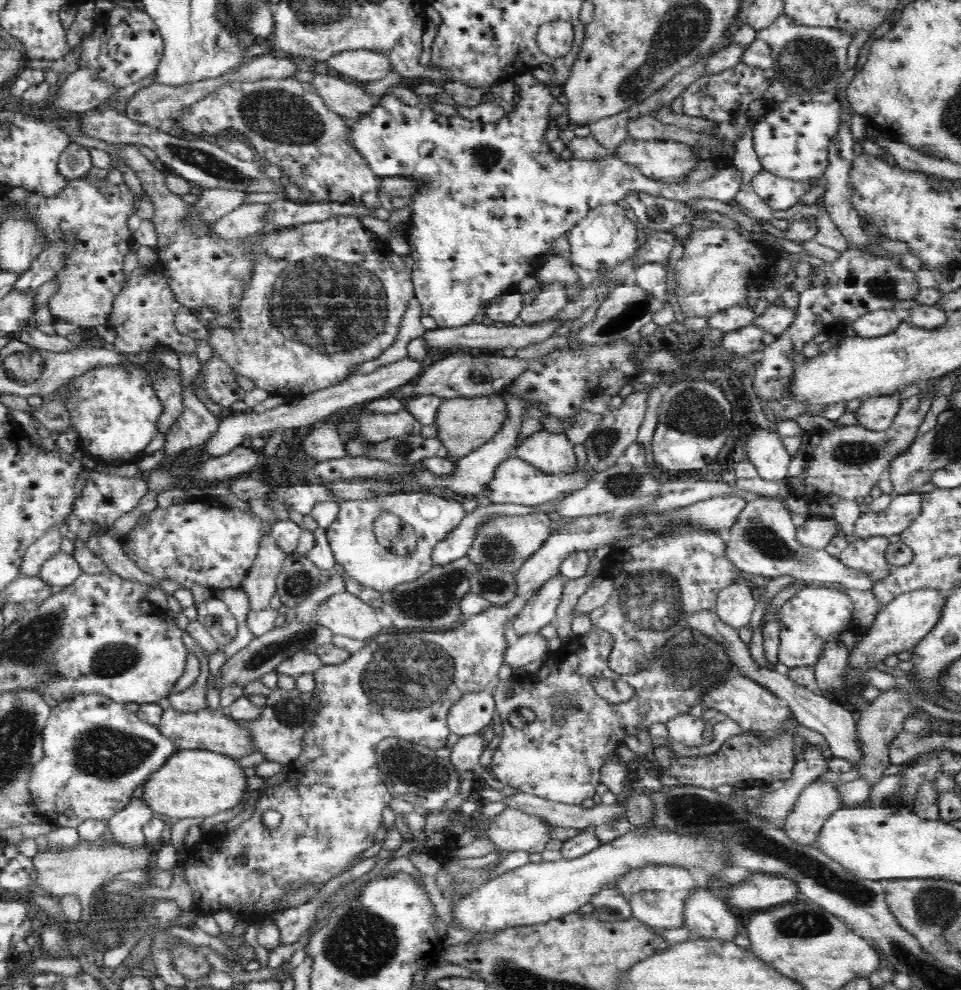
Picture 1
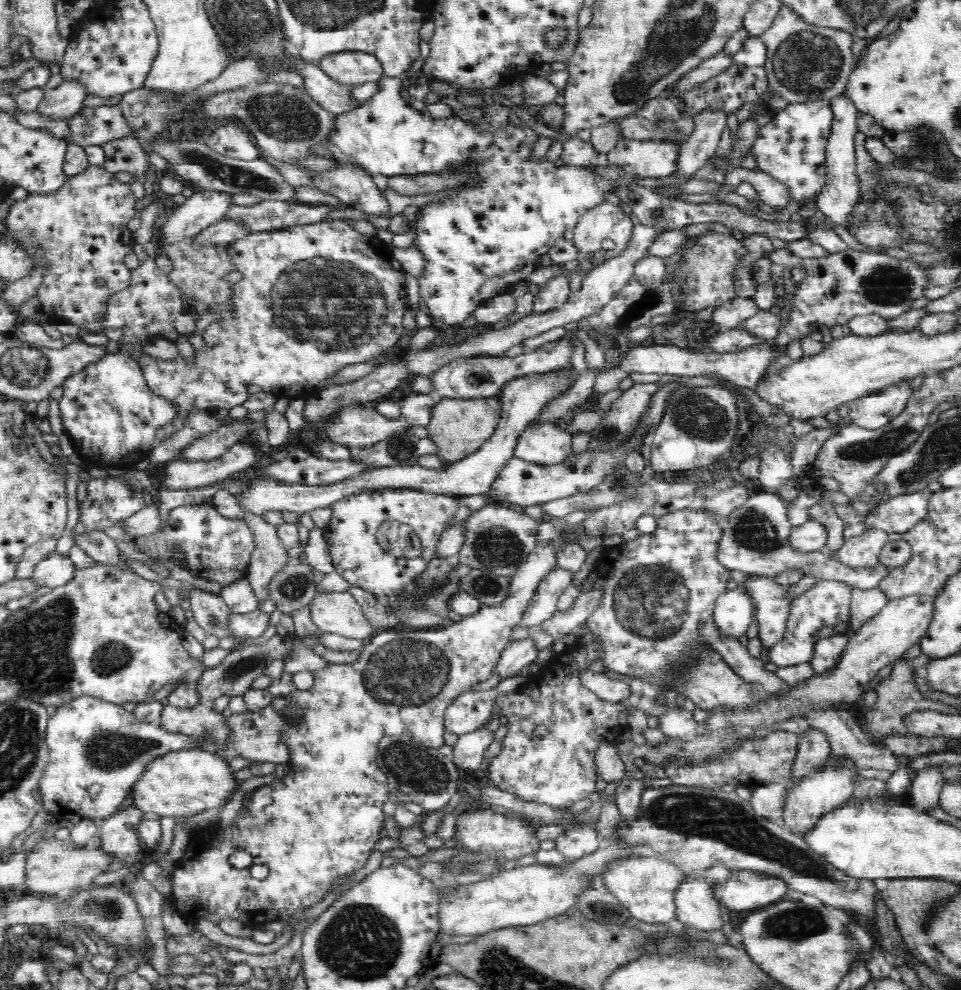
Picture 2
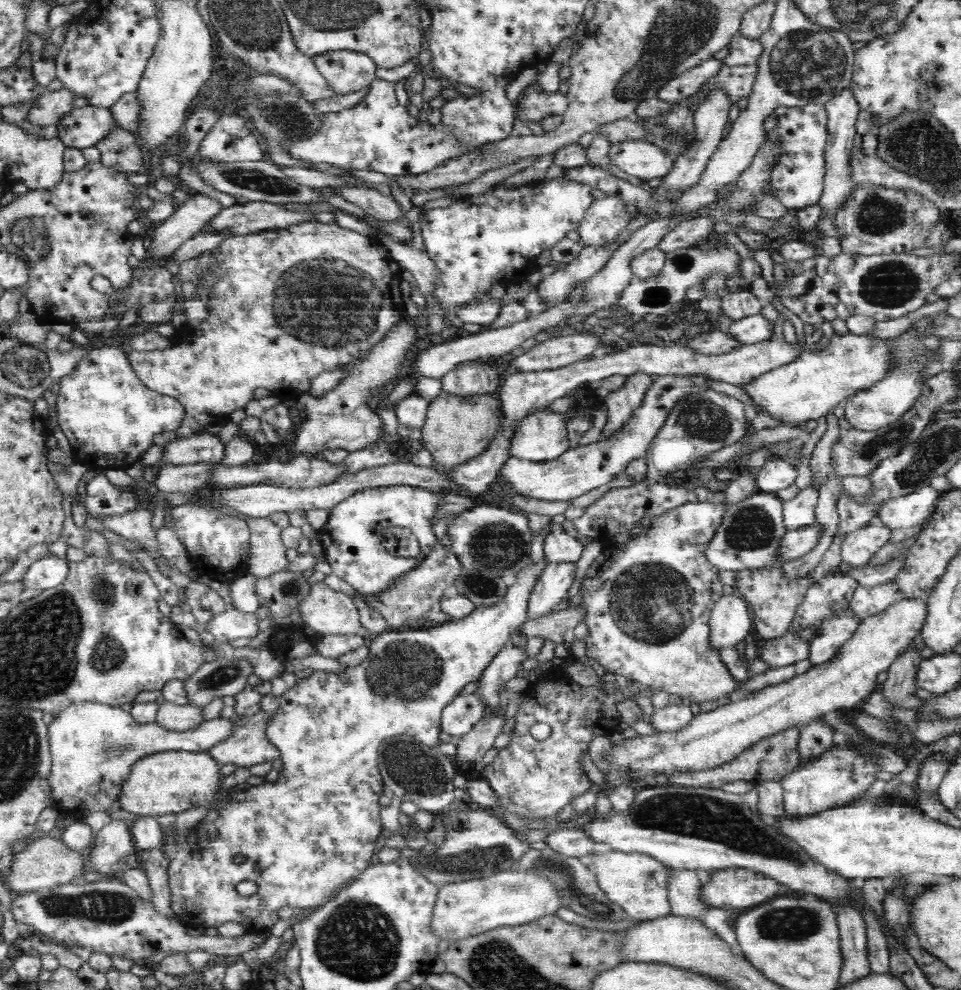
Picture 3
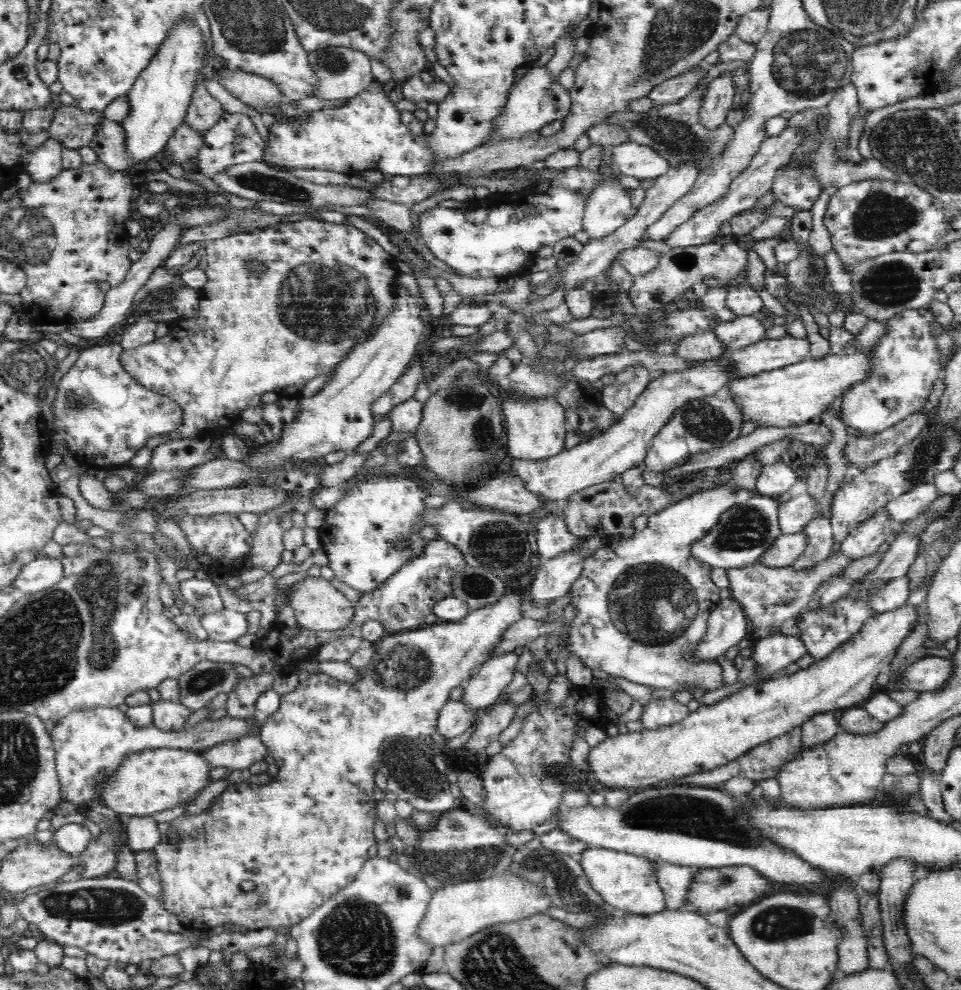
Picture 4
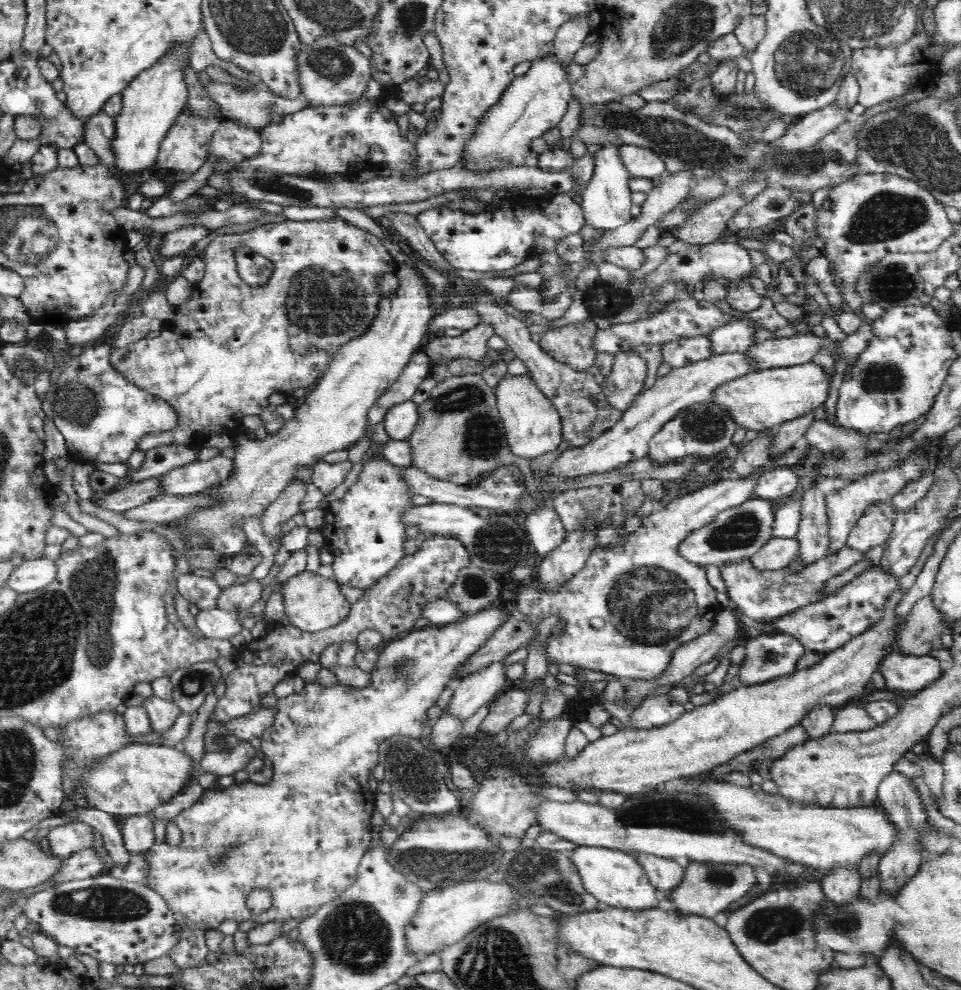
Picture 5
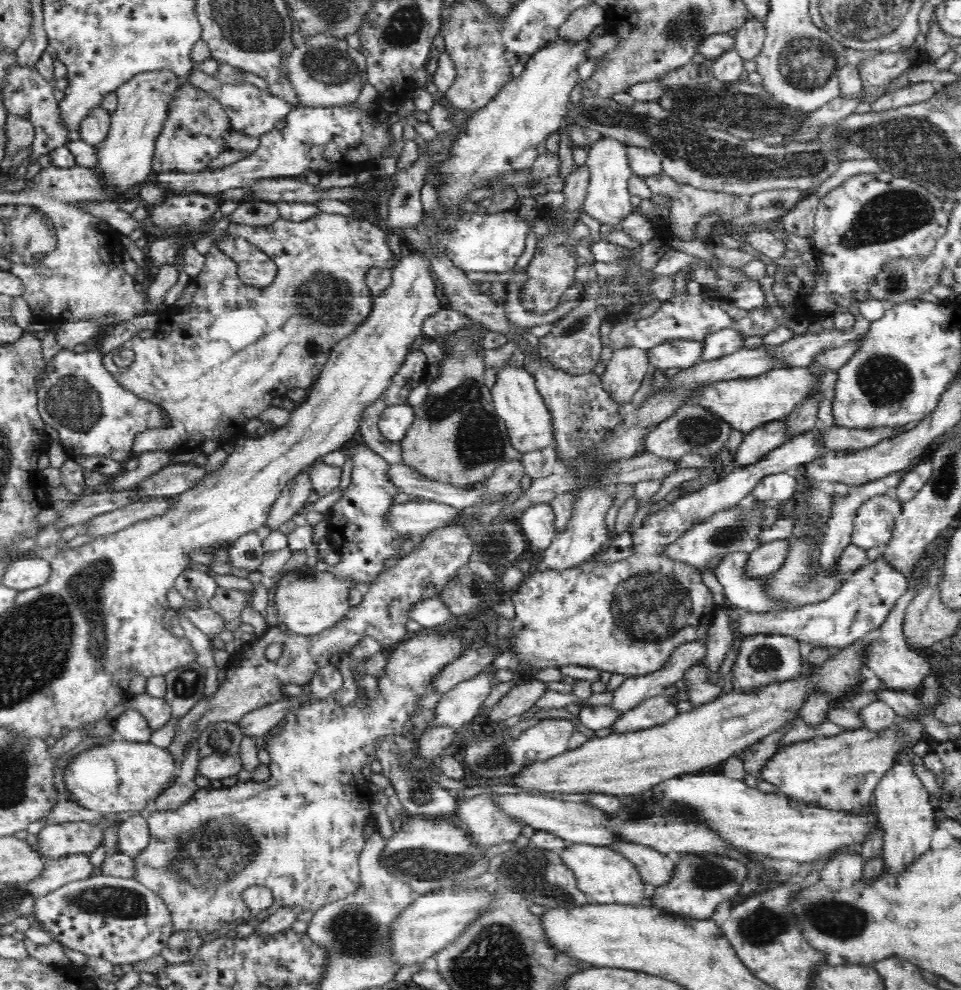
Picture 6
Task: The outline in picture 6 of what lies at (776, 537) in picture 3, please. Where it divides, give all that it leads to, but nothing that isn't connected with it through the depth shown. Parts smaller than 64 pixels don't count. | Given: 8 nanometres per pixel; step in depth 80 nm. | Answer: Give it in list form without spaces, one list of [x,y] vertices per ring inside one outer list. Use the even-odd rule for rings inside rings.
[[[721,510],[711,515],[703,523],[688,529],[679,540],[672,542],[672,545],[667,545],[663,551],[664,555],[695,566],[700,570],[706,567],[708,560],[717,561],[730,552],[738,550],[751,553],[761,545],[760,541],[756,539],[756,536],[764,529],[760,525],[760,520],[762,520],[762,513],[759,511]]]

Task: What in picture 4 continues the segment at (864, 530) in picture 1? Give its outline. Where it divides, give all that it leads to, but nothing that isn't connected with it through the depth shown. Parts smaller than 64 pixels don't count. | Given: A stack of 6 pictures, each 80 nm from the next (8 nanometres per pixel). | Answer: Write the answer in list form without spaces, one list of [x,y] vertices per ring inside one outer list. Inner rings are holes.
[[[926,482],[915,486],[887,502],[888,517],[896,522],[909,522],[928,510],[928,506],[938,498],[938,490],[934,482]]]

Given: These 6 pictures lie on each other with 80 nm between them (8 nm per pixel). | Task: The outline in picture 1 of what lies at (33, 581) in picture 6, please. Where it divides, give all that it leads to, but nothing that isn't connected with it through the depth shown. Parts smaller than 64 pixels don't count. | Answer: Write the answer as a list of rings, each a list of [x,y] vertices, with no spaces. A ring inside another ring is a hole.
[[[58,551],[56,554],[51,555],[48,562],[44,562],[39,575],[48,584],[68,587],[72,586],[82,576],[82,573],[78,560],[73,558],[72,554]]]

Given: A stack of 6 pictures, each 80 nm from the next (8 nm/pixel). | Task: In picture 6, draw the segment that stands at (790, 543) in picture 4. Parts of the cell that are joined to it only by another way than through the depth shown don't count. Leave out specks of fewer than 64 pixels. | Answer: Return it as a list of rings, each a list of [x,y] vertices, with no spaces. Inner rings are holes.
[[[773,540],[761,544],[756,550],[749,553],[749,558],[744,566],[744,575],[750,578],[762,579],[782,566],[786,554],[790,550],[790,540]]]

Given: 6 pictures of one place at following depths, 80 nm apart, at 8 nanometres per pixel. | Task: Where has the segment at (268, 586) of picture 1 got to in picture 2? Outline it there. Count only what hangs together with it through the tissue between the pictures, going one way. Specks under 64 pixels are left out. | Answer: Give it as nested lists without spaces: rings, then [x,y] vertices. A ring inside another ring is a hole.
[[[246,511],[243,519],[252,532],[255,548],[251,554],[246,577],[259,602],[262,602],[270,596],[268,584],[276,572],[280,572],[288,564],[288,549],[279,539],[277,527],[266,522],[264,516]]]

